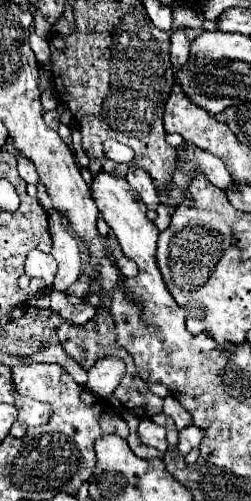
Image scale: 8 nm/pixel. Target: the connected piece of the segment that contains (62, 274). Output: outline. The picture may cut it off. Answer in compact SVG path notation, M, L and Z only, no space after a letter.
M50 211L50 235L52 235L52 257L58 261L58 273L54 277L54 289L66 291L80 275L80 249L78 241L62 227L62 215Z

